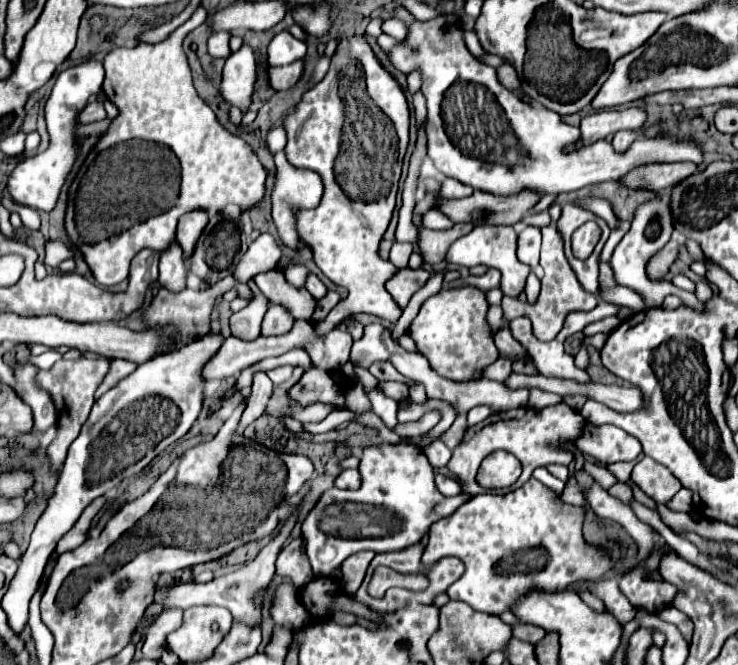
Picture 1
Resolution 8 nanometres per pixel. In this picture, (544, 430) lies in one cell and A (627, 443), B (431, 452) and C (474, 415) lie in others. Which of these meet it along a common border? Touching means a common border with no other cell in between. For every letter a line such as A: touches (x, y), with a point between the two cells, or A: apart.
A: touches (581, 432)
B: touches (449, 458)
C: touches (480, 421)

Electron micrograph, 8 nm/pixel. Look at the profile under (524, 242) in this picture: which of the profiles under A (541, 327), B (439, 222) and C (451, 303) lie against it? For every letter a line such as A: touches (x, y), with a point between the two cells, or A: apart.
A: touches (540, 246)
B: apart
C: apart

